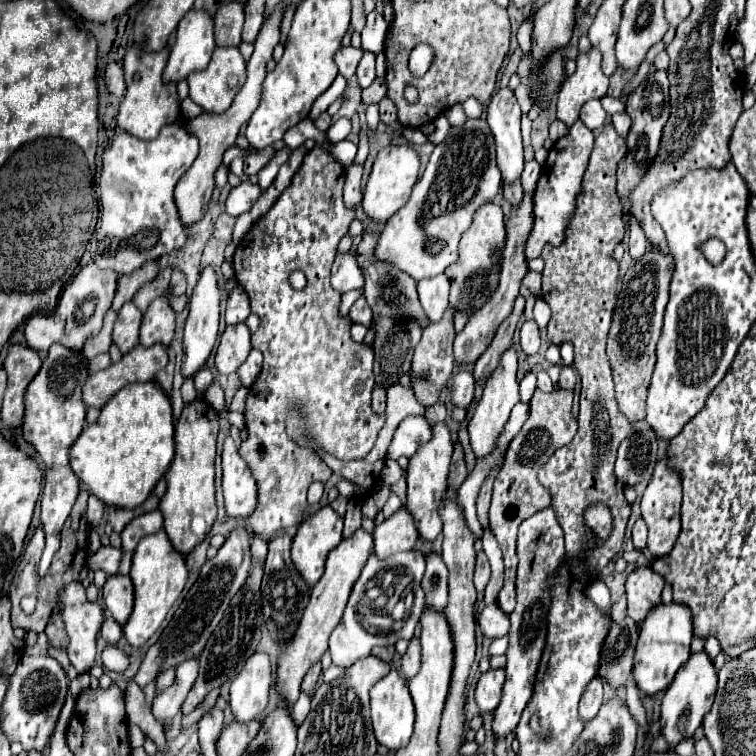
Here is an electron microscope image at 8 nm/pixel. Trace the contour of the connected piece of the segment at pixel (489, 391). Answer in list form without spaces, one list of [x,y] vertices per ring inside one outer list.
[[[508,348],[504,354],[502,354],[502,360],[500,360],[500,366],[490,374],[490,378],[486,380],[486,386],[484,386],[484,394],[470,418],[470,424],[468,424],[468,432],[470,432],[470,446],[476,454],[476,458],[486,458],[494,452],[496,448],[496,442],[500,438],[500,434],[504,432],[504,426],[510,418],[510,412],[514,408],[514,404],[520,400],[520,394],[518,394],[518,382],[516,382],[516,368],[518,368],[518,360],[516,360],[516,350],[514,348]]]

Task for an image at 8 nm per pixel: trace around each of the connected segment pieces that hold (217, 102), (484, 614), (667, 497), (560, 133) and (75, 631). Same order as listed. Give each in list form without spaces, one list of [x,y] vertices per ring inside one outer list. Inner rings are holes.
[[[234,46],[216,48],[214,54],[212,54],[210,64],[204,70],[198,70],[198,72],[192,72],[190,74],[190,78],[188,78],[190,98],[200,108],[204,108],[206,112],[220,114],[220,112],[224,112],[224,110],[230,108],[234,96],[240,92],[240,88],[244,84],[244,78],[246,78],[244,72],[246,72],[246,60],[242,58],[242,54],[240,54],[238,48],[234,48]]]
[[[490,604],[490,606],[486,606],[480,612],[478,626],[480,626],[484,636],[488,636],[488,638],[500,638],[500,636],[508,634],[510,620],[508,620],[508,616],[502,610],[498,610],[498,604]]]
[[[664,456],[662,460],[658,460],[654,476],[642,496],[642,516],[648,526],[648,550],[652,552],[654,558],[668,554],[680,534],[680,504],[682,504],[680,476],[676,474],[676,470],[668,466],[668,456]]]
[[[558,119],[554,120],[549,128],[549,136],[554,143],[566,136],[568,132],[568,127]]]
[[[72,582],[72,584],[64,586],[58,592],[56,602],[62,604],[60,616],[62,616],[62,622],[64,622],[64,632],[68,636],[68,644],[66,644],[68,658],[70,658],[72,666],[78,672],[88,672],[94,666],[94,658],[96,658],[96,636],[100,632],[102,622],[106,620],[106,614],[100,608],[98,602],[88,602],[88,598],[84,594],[84,586],[80,582]]]

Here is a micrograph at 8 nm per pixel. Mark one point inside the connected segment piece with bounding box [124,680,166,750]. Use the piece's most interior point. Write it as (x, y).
(136, 710)

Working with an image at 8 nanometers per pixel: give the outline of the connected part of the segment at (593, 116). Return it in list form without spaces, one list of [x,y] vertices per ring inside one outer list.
[[[590,100],[590,102],[586,102],[586,106],[582,106],[582,110],[580,110],[580,120],[582,120],[590,130],[596,130],[596,128],[604,126],[604,122],[606,122],[606,112],[604,112],[600,100]]]

